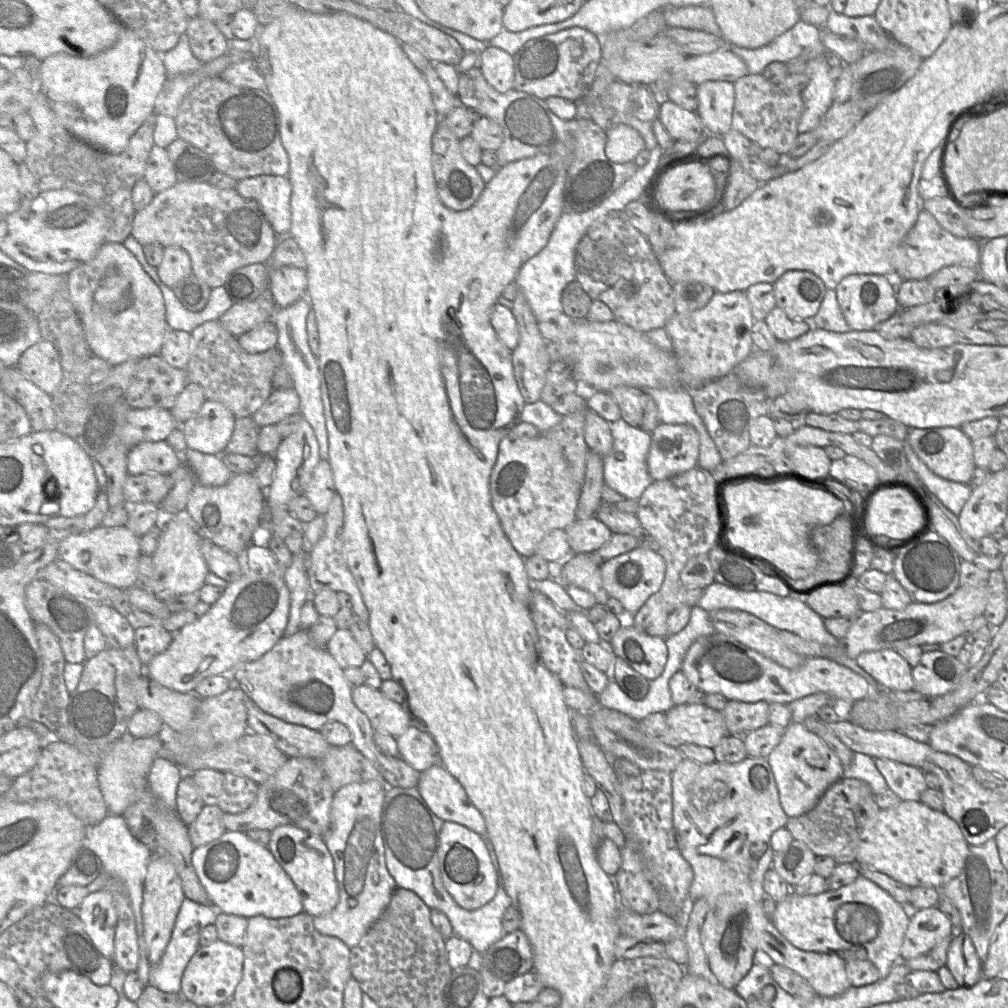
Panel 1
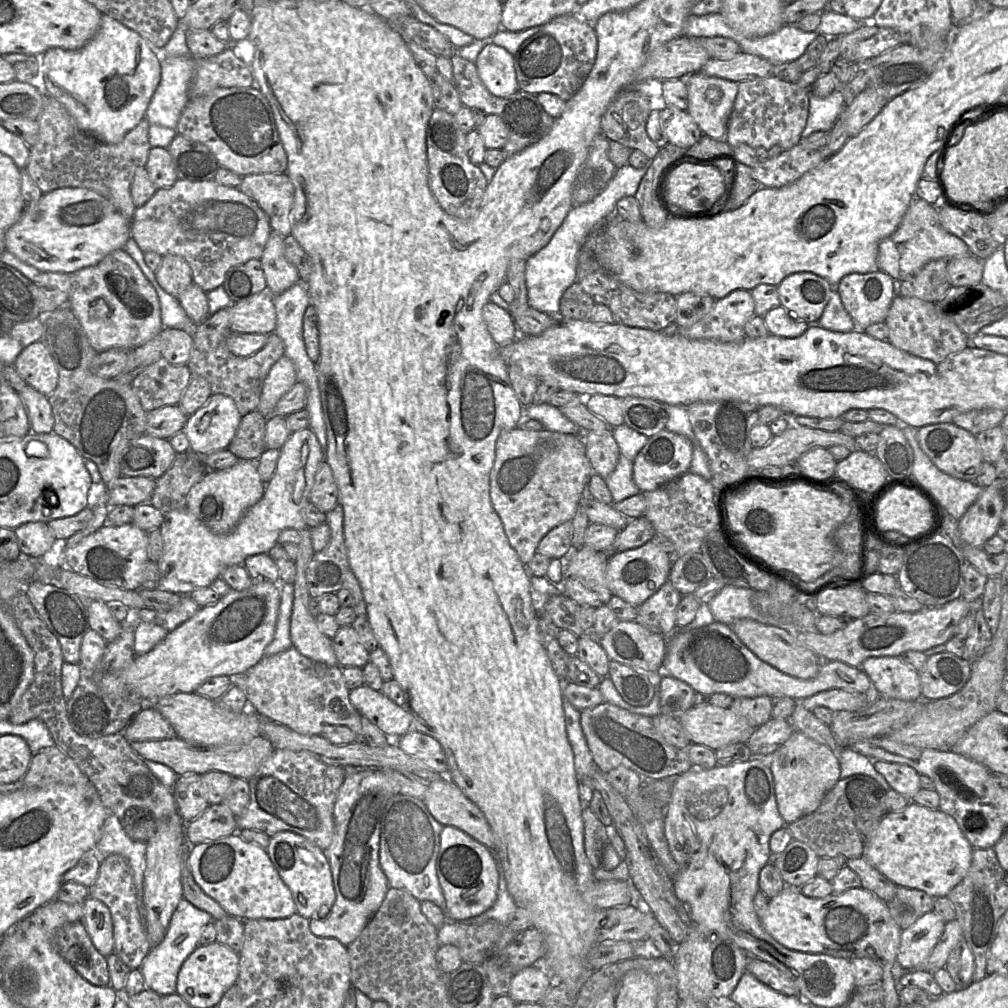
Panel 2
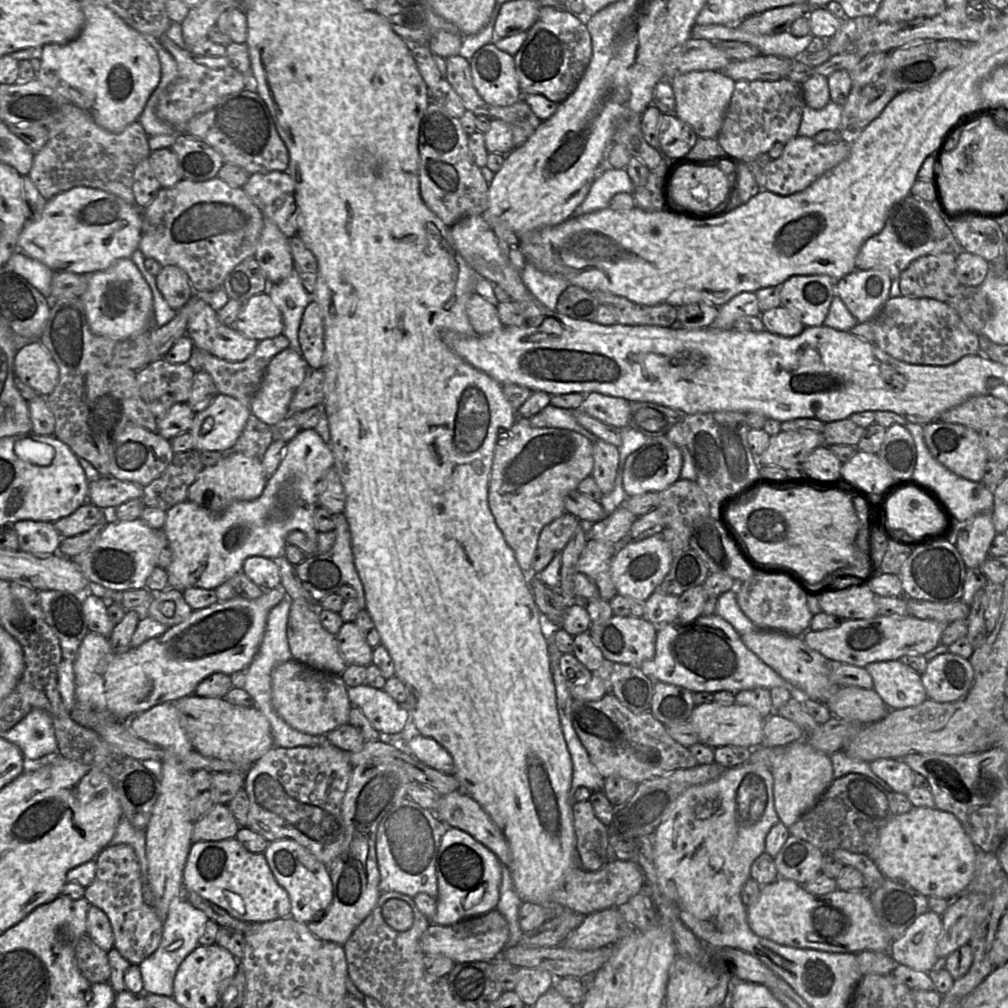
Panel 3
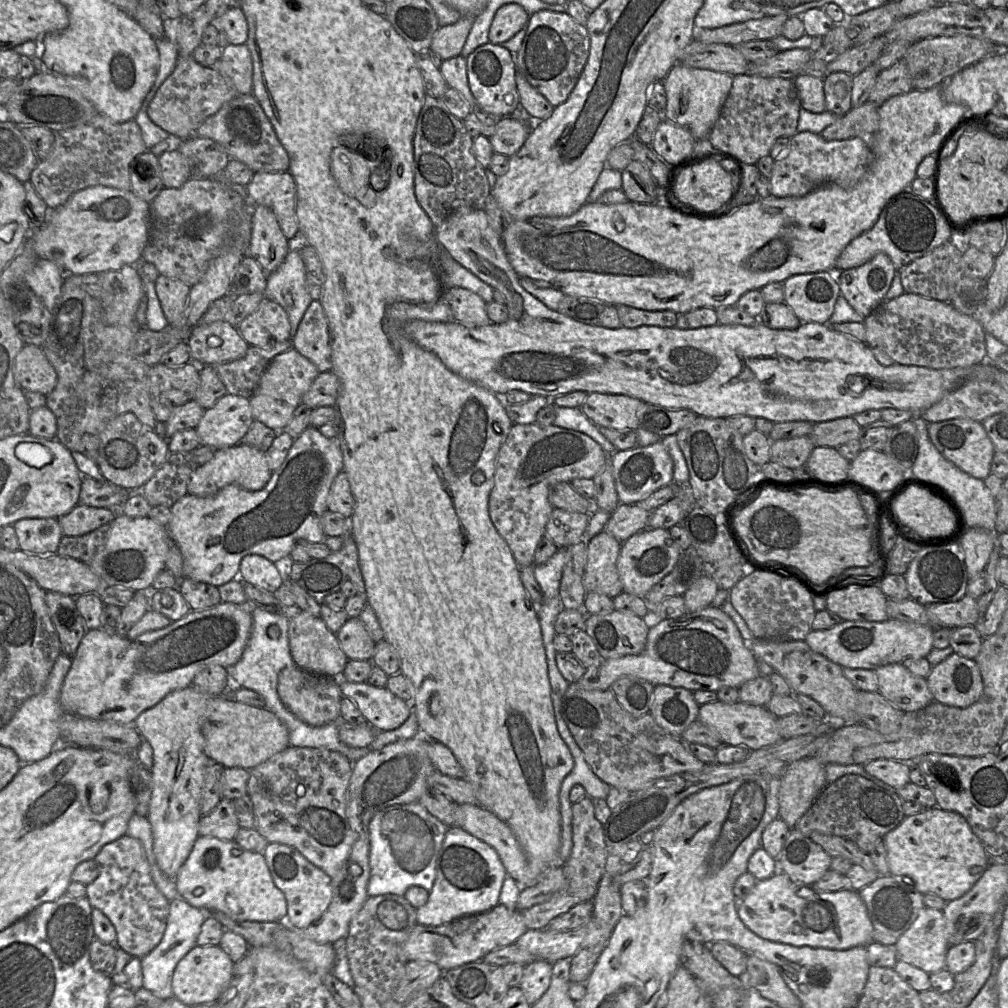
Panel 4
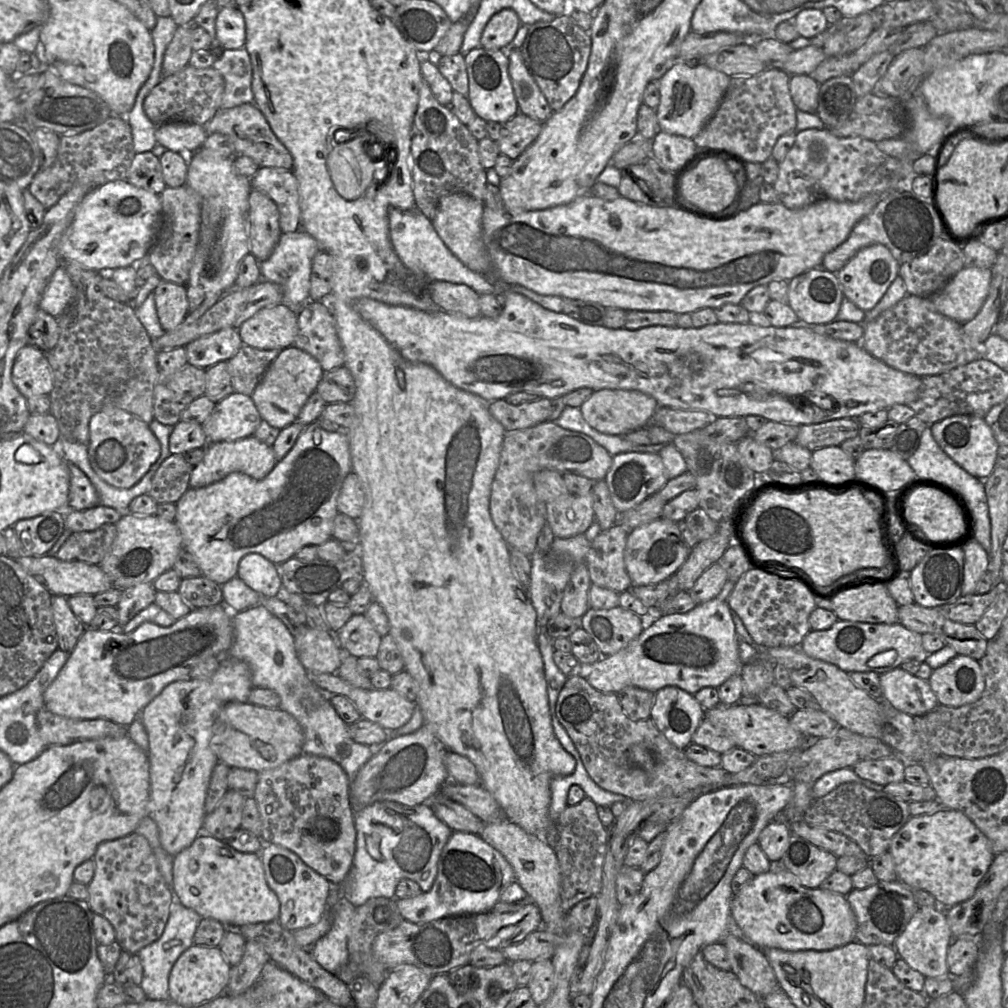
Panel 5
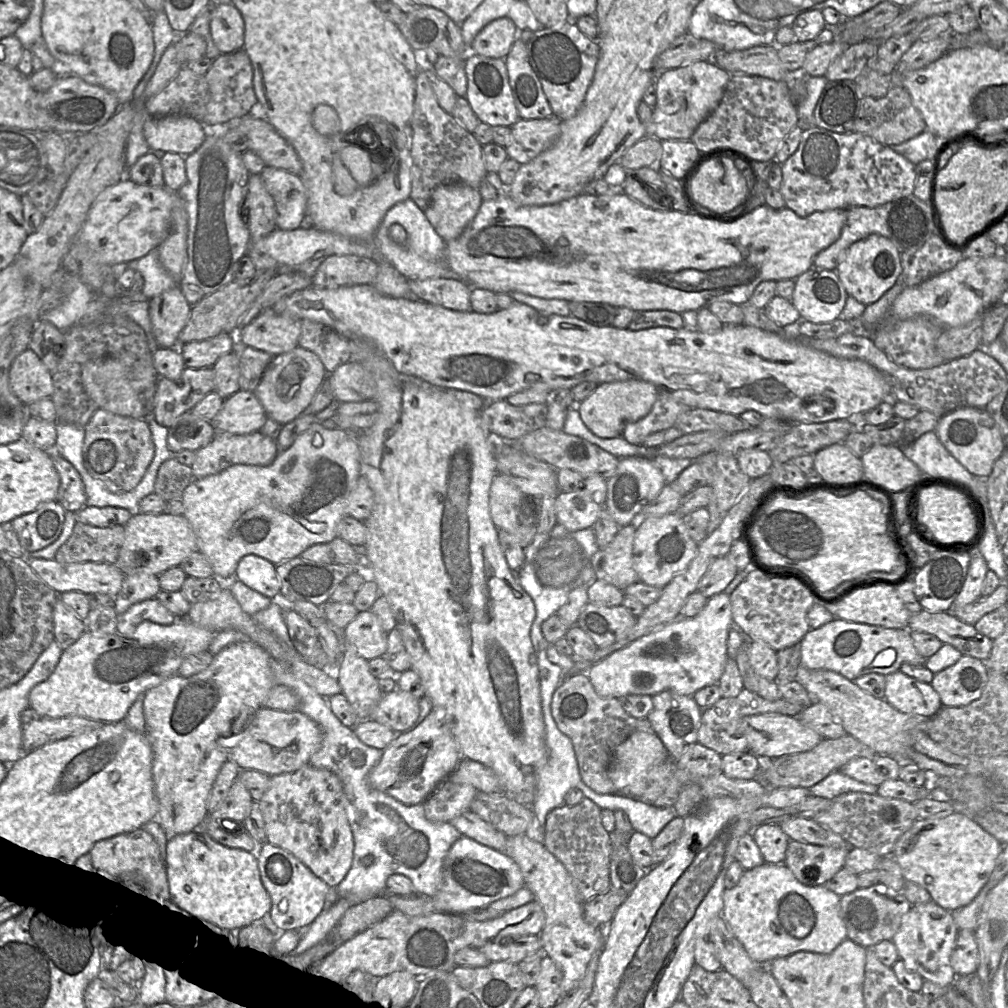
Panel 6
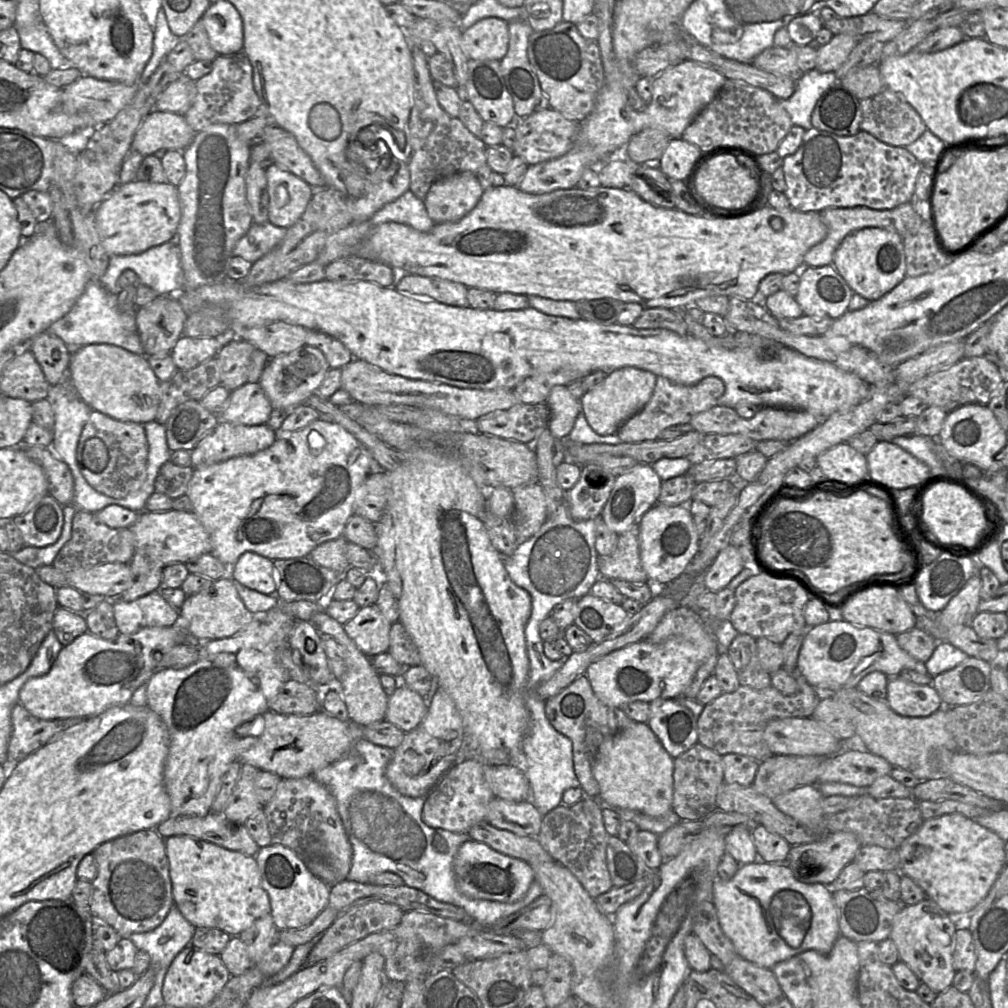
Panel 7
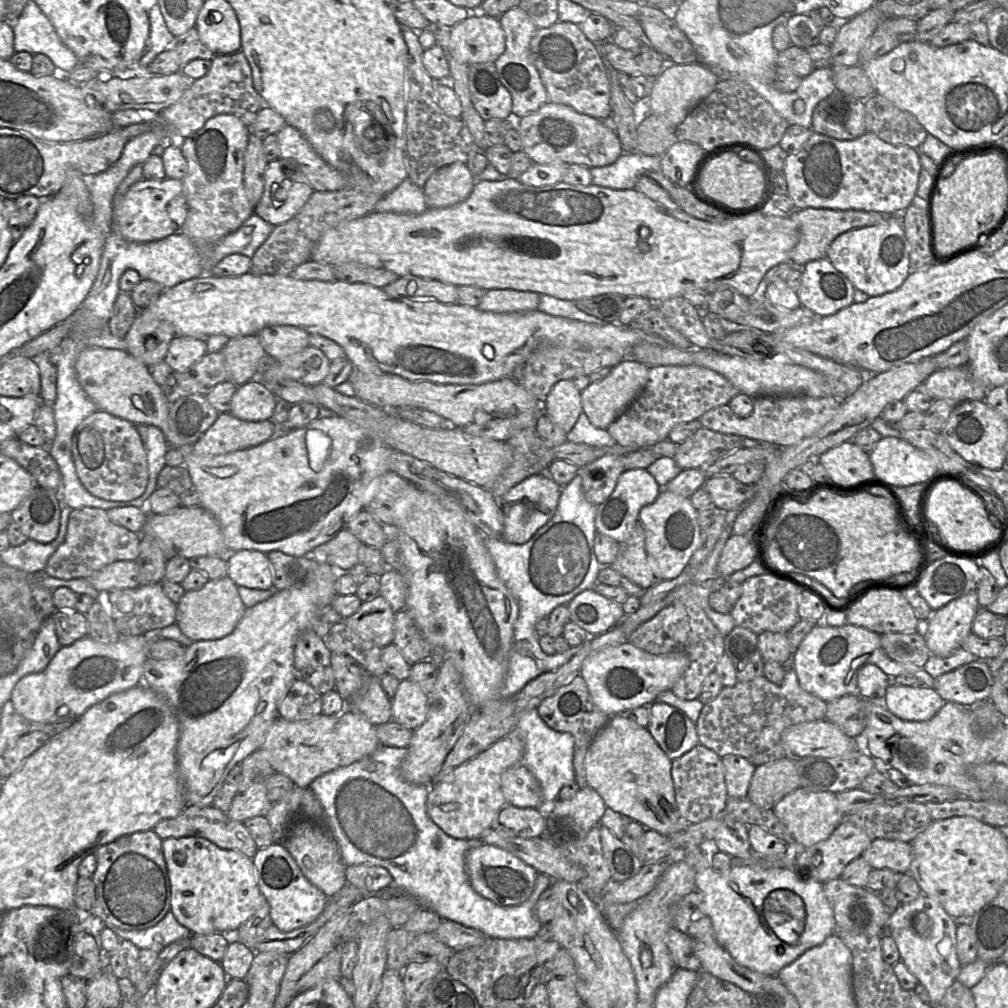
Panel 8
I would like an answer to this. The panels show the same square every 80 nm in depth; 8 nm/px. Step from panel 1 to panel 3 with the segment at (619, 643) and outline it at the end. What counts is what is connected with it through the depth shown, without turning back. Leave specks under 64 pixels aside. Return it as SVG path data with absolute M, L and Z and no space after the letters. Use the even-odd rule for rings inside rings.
M612 615L601 623L591 623L588 632L608 661L639 667L642 662L652 659L655 655L657 627L643 617Z

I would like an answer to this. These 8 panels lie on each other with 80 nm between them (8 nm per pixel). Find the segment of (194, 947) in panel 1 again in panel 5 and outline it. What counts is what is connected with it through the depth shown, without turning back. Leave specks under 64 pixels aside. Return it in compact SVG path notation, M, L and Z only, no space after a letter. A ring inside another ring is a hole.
M174 899L172 901L168 921L161 937L137 953L143 968L140 987L144 991L147 999L169 999L168 977L170 971L179 956L190 946L194 945L194 934L201 920L202 917L197 912L185 907L179 900Z

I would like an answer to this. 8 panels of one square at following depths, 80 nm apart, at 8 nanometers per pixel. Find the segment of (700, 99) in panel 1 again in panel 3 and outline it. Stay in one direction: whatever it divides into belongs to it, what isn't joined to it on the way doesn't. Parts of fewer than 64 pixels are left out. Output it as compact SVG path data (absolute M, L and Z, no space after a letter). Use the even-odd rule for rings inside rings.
M692 71L669 79L675 96L674 114L690 125L698 137L716 138L730 103L735 81L721 71Z

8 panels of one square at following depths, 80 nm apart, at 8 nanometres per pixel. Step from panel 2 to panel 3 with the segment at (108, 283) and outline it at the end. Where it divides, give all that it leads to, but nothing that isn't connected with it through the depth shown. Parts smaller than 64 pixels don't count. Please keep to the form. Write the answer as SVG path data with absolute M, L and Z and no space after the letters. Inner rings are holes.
M130 258L119 259L109 268L87 275L87 288L79 298L92 333L120 342L155 327L151 289Z

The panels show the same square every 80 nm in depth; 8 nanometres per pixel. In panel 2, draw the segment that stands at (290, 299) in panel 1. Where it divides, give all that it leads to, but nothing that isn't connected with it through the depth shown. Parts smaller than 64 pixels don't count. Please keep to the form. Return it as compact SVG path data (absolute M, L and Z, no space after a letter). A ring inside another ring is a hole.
M271 231L259 259L267 282L267 289L273 295L280 294L300 281L296 267L284 256L284 237Z

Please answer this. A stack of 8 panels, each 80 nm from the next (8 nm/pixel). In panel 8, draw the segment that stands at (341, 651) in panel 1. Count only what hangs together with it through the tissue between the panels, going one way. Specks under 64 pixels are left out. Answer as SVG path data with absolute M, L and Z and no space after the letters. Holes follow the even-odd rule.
M380 595L363 602L360 608L345 619L346 624L363 640L383 648L394 638L395 612Z

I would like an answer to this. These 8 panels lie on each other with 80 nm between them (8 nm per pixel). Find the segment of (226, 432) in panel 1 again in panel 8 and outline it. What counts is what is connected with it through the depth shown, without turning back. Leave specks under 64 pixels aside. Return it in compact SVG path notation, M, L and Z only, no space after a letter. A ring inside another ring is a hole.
M256 377L236 389L230 413L244 421L271 419L278 398Z

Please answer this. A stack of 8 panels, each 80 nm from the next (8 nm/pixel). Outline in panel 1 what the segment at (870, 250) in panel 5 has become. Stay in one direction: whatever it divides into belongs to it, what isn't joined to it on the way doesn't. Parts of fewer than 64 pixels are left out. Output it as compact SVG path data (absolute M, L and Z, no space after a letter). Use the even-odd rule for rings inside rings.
M853 274L844 277L835 289L844 319L854 331L870 331L888 320L898 311L898 303L890 277Z

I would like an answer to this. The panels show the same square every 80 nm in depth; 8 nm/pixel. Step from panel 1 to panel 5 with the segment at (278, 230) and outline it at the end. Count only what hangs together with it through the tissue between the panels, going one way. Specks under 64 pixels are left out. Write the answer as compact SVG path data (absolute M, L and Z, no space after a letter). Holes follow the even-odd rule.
M259 168L251 177L251 187L274 201L283 233L295 232L301 228L298 182L291 170Z

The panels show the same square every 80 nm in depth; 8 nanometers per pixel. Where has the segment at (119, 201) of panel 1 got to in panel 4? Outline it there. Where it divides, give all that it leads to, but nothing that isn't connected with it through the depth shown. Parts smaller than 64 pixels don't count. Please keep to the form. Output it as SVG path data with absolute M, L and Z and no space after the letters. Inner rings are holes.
M98 114L85 124L53 132L55 140L49 155L38 162L30 176L35 191L44 200L49 210L62 206L74 193L92 186L130 190L130 164L139 154L149 150L142 139L140 127L134 120L118 123L105 115Z

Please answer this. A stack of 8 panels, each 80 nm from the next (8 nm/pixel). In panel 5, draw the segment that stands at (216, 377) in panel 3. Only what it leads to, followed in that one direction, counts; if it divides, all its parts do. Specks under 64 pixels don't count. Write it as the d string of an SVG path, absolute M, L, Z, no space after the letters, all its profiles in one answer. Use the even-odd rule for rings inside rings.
M243 345L227 361L234 392L251 396L280 349L264 350Z

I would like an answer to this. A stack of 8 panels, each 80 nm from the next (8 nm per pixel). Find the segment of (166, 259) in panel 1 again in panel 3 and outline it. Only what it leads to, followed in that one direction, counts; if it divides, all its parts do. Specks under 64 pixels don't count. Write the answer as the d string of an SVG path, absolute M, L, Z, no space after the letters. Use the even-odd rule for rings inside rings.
M177 266L162 267L155 280L164 299L175 311L179 311L194 294L187 274Z

